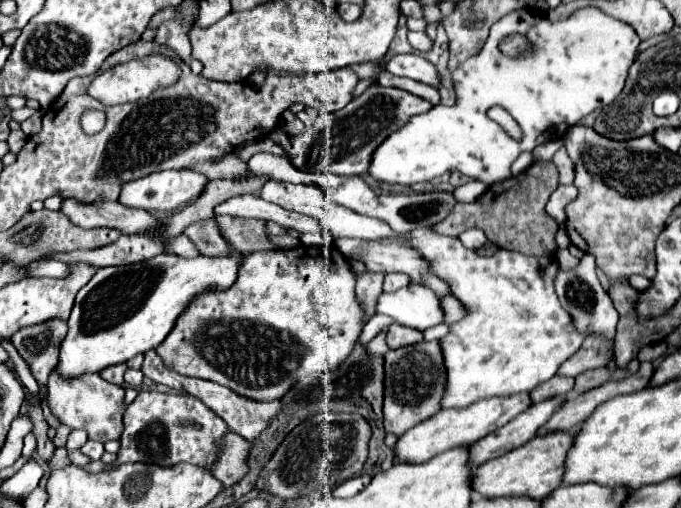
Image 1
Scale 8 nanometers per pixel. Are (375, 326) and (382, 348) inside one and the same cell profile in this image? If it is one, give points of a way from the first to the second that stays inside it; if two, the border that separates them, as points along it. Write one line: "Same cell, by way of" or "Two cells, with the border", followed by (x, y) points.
Two cells, with the border (365, 348), (368, 346), (368, 343), (374, 337), (376, 337), (378, 333), (380, 333), (380, 331), (386, 331)

